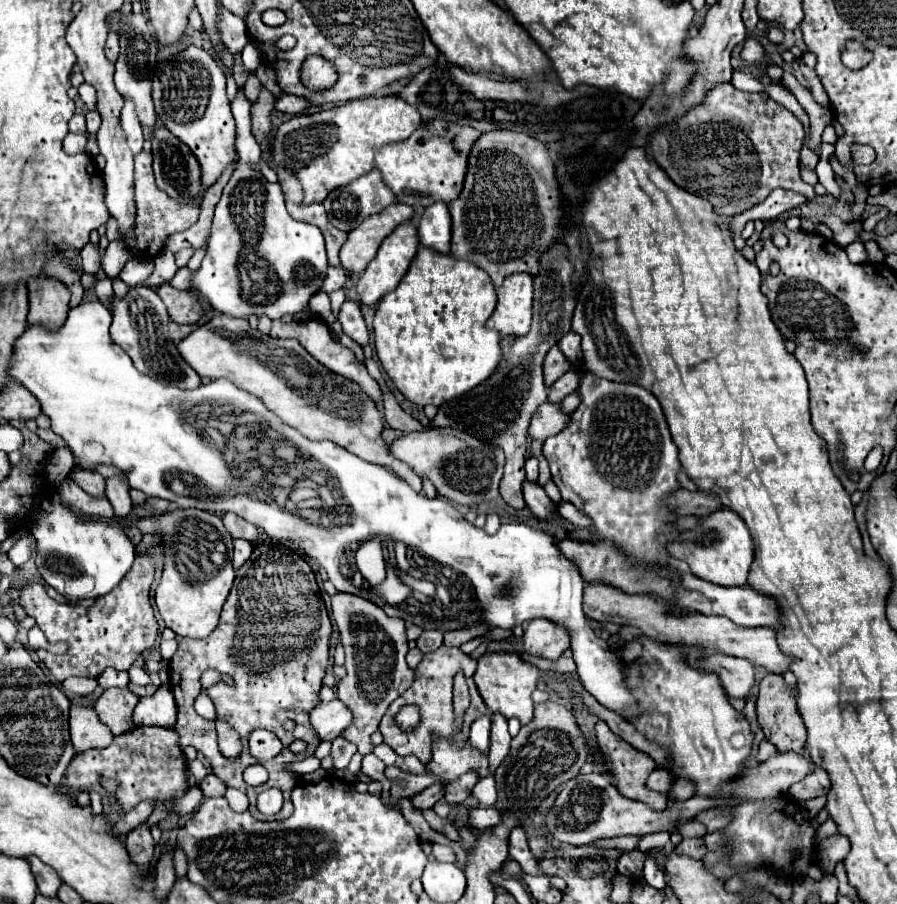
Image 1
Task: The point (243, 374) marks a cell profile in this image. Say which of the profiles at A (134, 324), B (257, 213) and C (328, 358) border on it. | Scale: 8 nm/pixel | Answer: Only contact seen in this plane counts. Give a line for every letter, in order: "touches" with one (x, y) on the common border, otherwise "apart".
A: touches (186, 361)
B: touches (231, 316)
C: touches (328, 368)

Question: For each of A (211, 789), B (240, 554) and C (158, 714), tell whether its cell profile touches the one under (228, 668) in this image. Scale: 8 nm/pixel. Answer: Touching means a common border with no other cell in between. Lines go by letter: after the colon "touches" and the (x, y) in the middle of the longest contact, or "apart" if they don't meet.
A: touches (219, 778)
B: touches (248, 559)
C: touches (175, 703)

